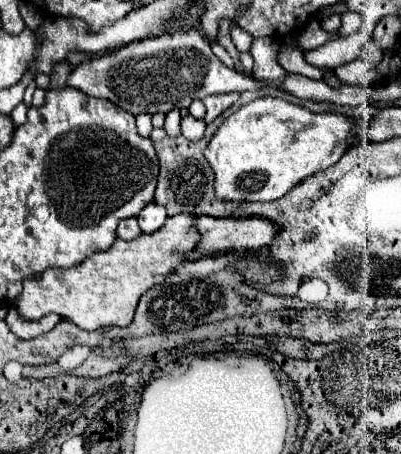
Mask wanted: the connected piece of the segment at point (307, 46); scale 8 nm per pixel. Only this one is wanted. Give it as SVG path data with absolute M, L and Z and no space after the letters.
M311 20L311 22L303 28L303 36L299 38L299 46L301 46L303 50L315 50L315 48L319 48L321 44L325 44L325 42L329 42L329 40L331 40L331 34L325 32L317 20Z

